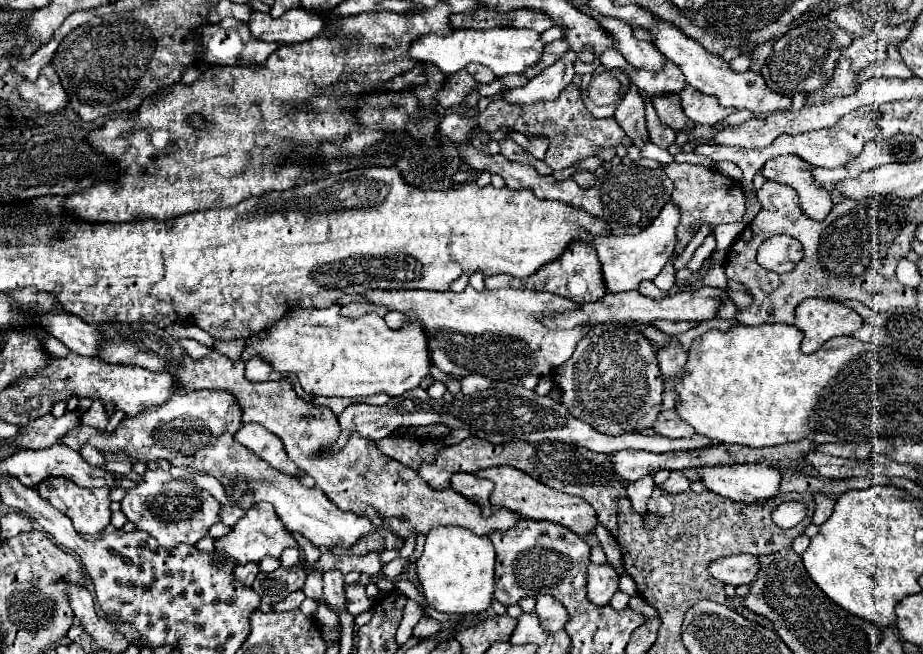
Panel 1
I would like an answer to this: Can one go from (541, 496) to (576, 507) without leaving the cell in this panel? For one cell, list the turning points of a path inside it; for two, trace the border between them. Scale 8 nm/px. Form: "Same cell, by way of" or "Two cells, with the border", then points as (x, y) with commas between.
Same cell, by way of (543, 509)

